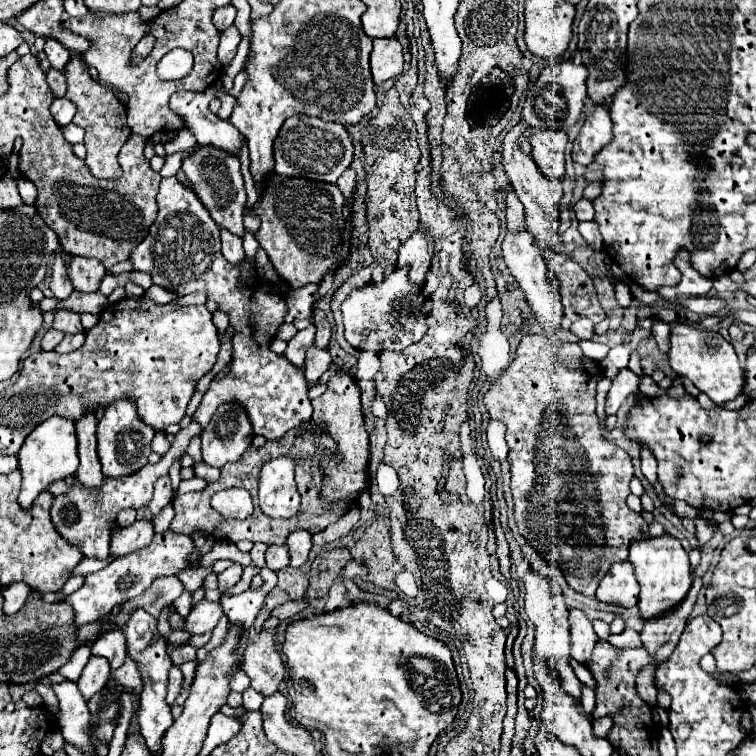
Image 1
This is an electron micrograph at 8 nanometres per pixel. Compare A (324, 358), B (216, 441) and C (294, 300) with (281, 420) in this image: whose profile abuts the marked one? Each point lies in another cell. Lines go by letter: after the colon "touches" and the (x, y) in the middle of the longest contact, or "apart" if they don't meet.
A: touches (305, 378)
B: touches (241, 409)
C: touches (286, 306)

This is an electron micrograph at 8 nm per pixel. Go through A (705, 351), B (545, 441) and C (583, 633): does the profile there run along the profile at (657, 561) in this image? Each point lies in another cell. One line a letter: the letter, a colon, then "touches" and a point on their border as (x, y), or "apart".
A: apart
B: touches (631, 542)
C: apart

